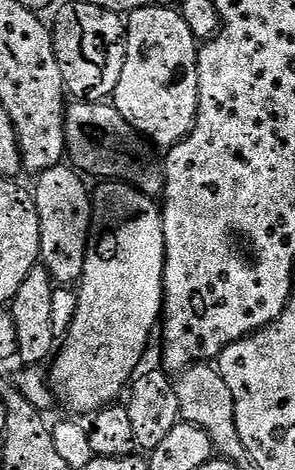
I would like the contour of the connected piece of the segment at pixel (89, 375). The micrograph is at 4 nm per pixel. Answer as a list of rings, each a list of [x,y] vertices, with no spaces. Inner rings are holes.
[[[105,181],[100,186],[91,195],[93,225],[79,280],[75,317],[64,336],[65,344],[63,339],[52,360],[51,386],[56,398],[65,402],[65,407],[69,410],[66,412],[77,417],[89,417],[105,407],[114,406],[120,400],[117,398],[126,394],[127,388],[138,374],[137,366],[149,347],[149,338],[152,335],[154,338],[155,328],[163,315],[165,238],[160,206],[144,191],[124,181]]]

